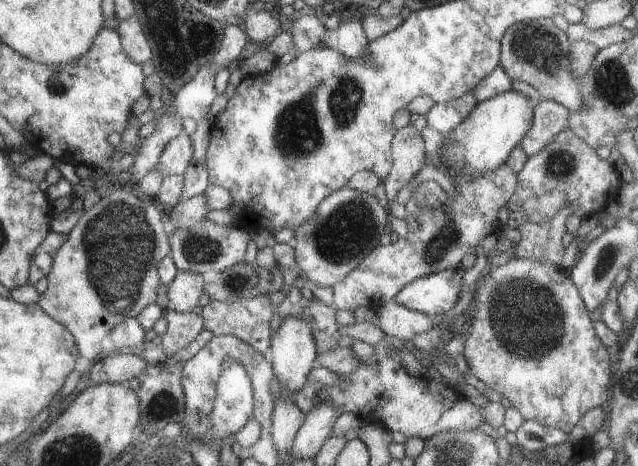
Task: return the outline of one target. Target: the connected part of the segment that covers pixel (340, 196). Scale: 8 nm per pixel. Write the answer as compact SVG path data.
M343 187L337 192L330 193L319 205L318 212L297 229L294 237L297 266L303 271L304 278L322 287L331 287L342 280L366 259L367 253L373 251L383 233L385 221L389 221L389 217L385 217L385 211L381 209L381 205L375 201L375 196L372 194L358 192L350 187Z

